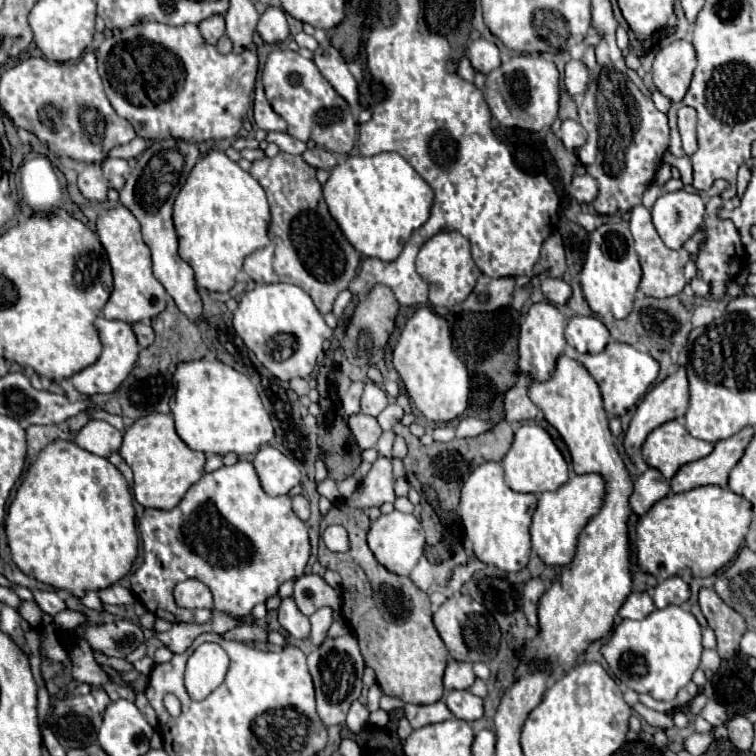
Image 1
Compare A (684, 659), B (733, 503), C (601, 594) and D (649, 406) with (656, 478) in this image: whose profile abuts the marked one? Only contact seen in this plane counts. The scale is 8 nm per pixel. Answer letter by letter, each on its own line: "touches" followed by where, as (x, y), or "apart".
A: apart
B: touches (654, 504)
C: touches (630, 496)
D: apart

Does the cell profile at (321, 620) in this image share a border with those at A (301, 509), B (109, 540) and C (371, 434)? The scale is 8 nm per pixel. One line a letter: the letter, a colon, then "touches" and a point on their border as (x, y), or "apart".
A: apart
B: apart
C: apart

